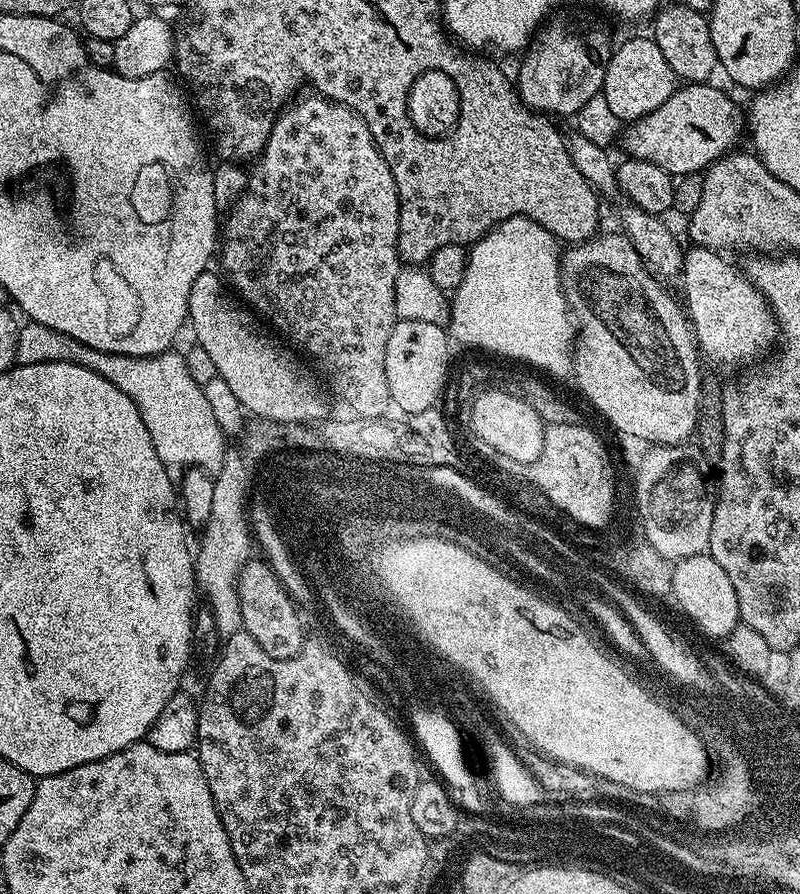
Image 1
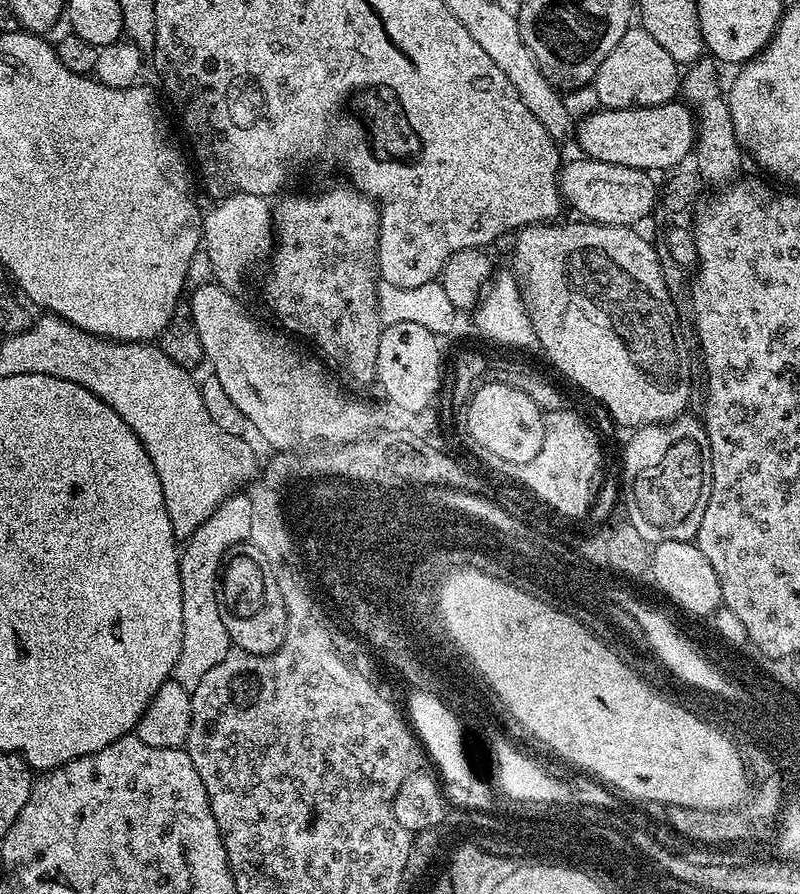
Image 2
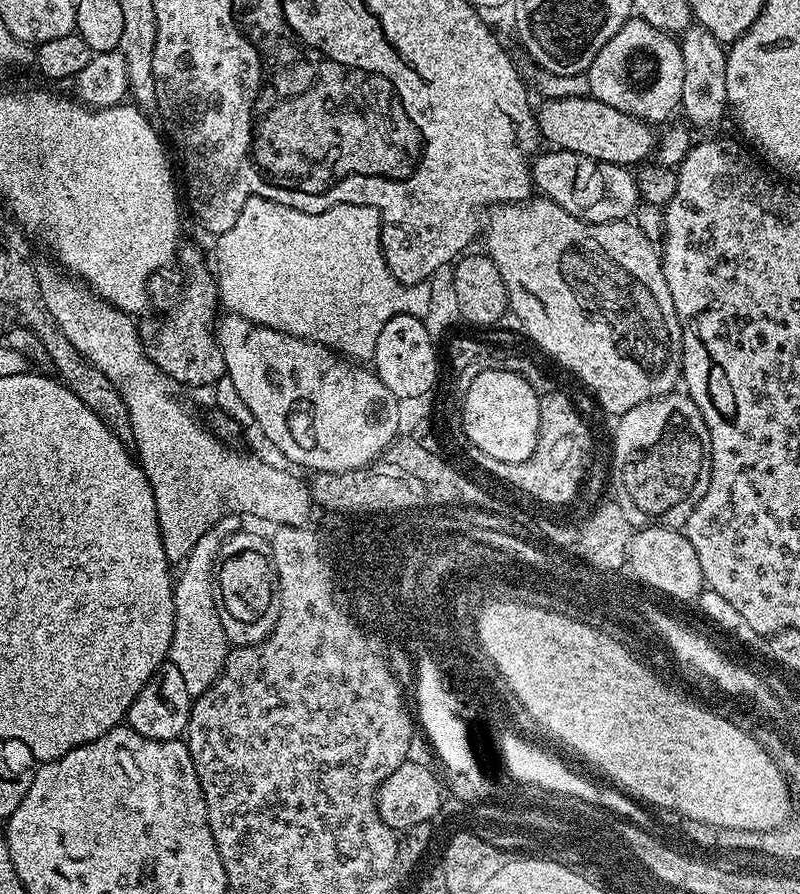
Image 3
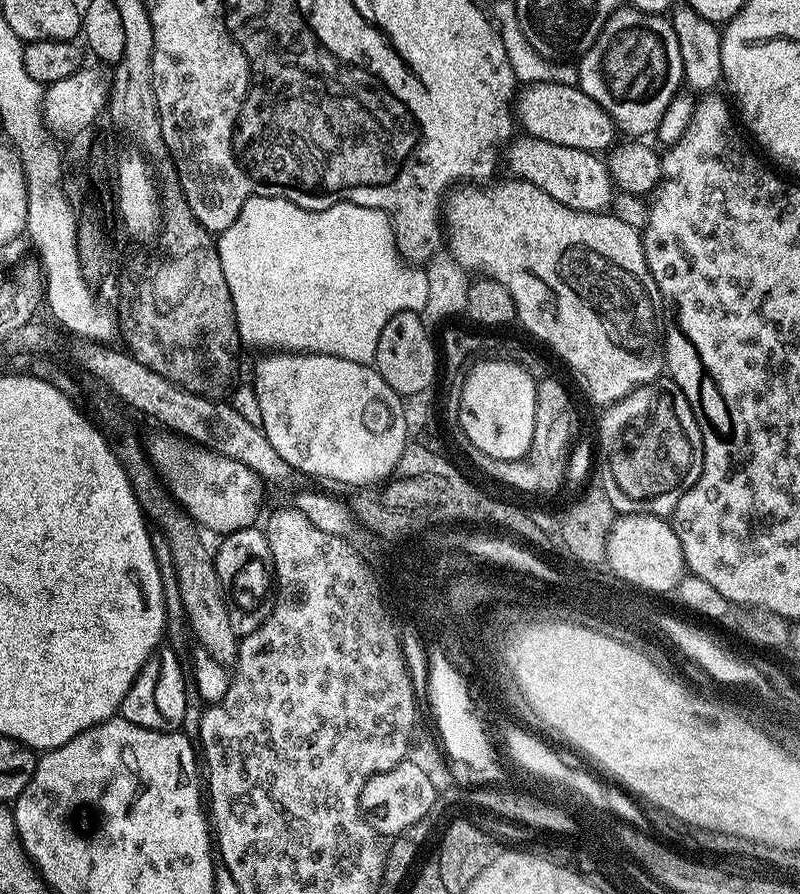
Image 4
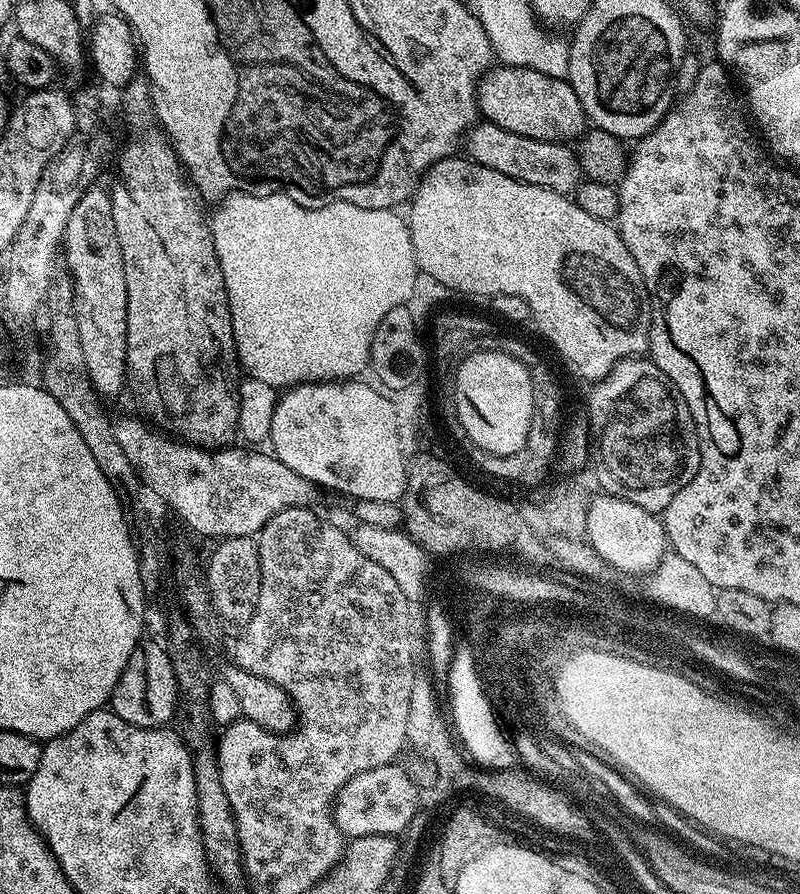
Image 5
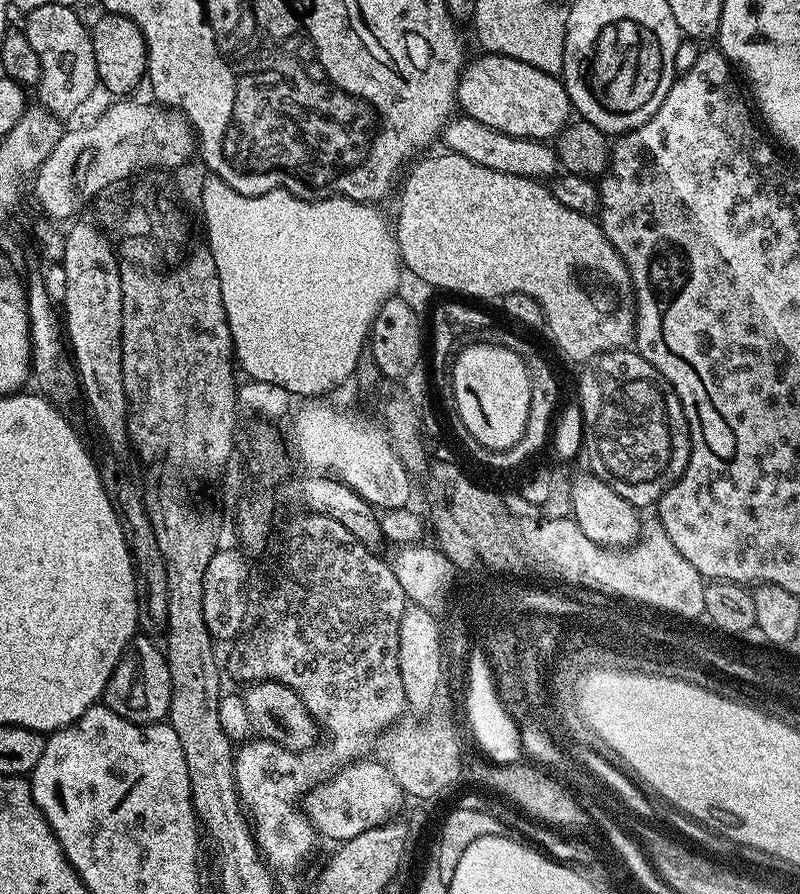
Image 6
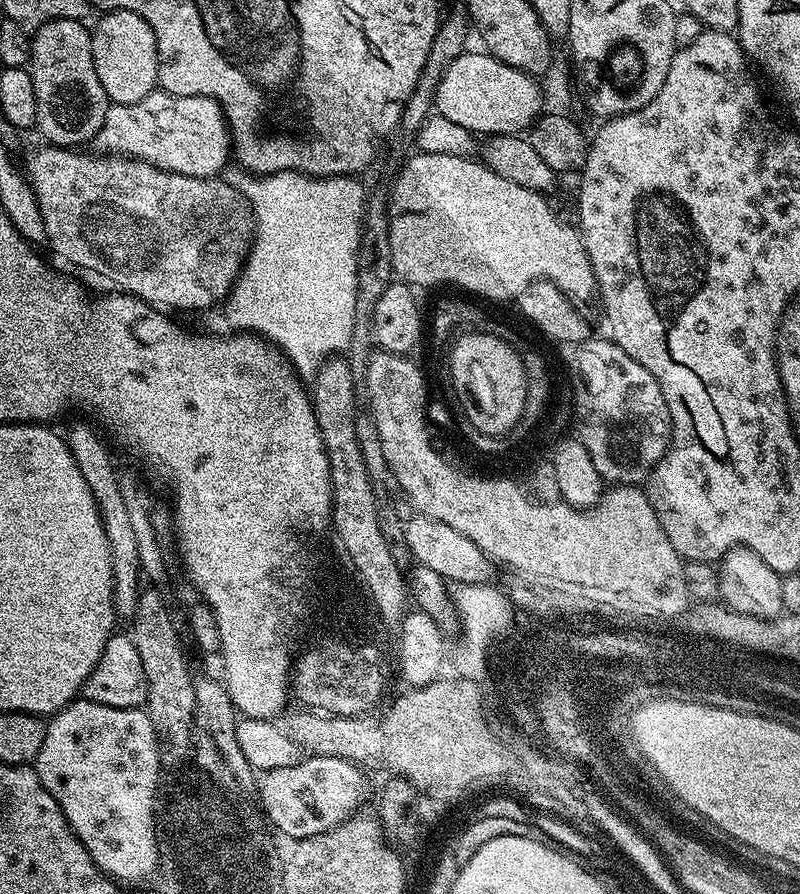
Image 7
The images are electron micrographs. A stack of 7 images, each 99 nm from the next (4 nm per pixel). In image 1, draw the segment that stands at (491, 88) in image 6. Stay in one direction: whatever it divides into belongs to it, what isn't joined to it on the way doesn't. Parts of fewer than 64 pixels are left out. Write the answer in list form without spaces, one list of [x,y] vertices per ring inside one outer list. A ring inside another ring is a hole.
[[[715,83],[684,84],[677,87],[658,110],[646,114],[641,120],[633,120],[623,129],[622,142],[629,157],[633,160],[654,162],[654,166],[662,166],[673,178],[691,176],[703,173],[711,164],[721,160],[737,147],[740,135],[746,132],[746,116],[726,93],[720,88],[715,88]]]

